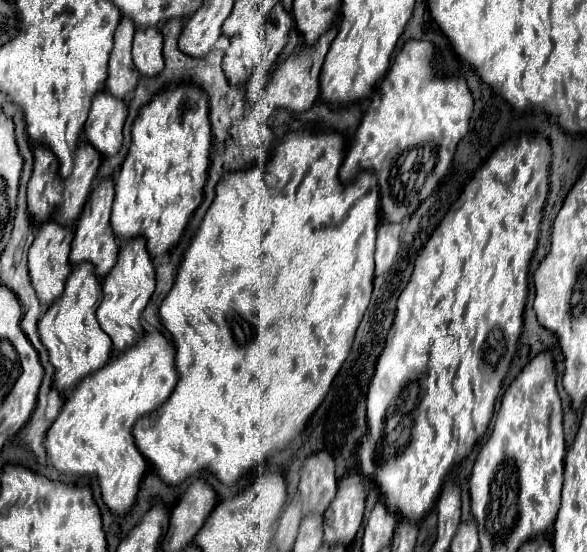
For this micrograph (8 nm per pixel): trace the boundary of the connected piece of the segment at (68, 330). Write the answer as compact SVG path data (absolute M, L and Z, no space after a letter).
M81 262L73 268L65 292L47 308L39 322L39 336L49 350L49 360L55 366L55 388L61 394L75 390L85 376L101 370L111 358L111 340L97 324L97 304L101 304L101 280L93 274L89 262Z

